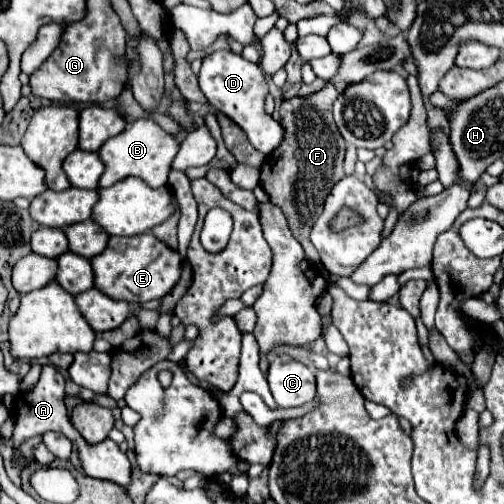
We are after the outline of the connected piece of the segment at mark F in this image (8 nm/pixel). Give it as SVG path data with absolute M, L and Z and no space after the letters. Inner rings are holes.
M326 83L312 95L284 99L280 107L280 123L286 131L284 141L276 151L266 155L264 163L260 165L260 187L270 195L270 201L282 209L292 235L300 241L306 259L312 265L318 265L320 257L310 243L310 227L320 217L332 187L344 177L342 161L346 145L332 119L332 103L338 95L338 89L332 83Z

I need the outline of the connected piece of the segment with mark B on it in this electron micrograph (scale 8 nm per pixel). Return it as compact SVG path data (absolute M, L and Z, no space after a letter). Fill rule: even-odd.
M138 119L132 125L128 125L122 133L118 133L116 137L108 139L98 155L104 163L104 173L100 177L100 187L110 187L116 181L124 179L124 177L140 177L142 181L146 181L150 187L164 187L168 181L168 173L170 173L170 163L174 159L174 155L178 153L180 141L174 139L172 133L162 131L152 119Z

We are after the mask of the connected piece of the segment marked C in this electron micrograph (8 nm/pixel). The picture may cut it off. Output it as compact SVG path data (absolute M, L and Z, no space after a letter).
M276 357L272 363L270 363L270 369L268 369L268 385L270 385L270 391L276 399L276 403L280 407L300 407L308 401L312 401L316 397L316 377L314 377L314 371L310 367L306 367L304 363L292 359L288 363L284 363L280 357Z

